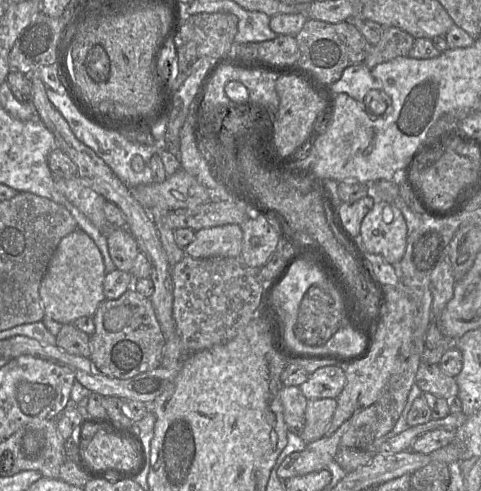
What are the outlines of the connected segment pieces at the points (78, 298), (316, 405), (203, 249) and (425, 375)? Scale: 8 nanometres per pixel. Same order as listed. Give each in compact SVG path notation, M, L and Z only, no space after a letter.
M77 228L63 237L52 256L39 289L45 316L63 325L73 324L81 317L93 317L98 306L106 299L105 276L102 254L87 233Z
M333 398L308 400L300 438L307 444L320 439L326 433L336 407L337 400Z
M237 224L204 228L195 232L194 240L184 249L193 259L240 259L243 233Z
M421 362L415 376L415 384L422 392L428 392L447 400L458 395L456 379L445 374L439 364Z

